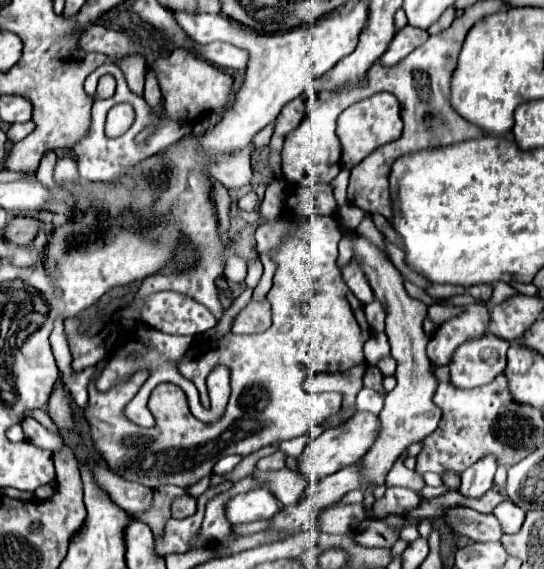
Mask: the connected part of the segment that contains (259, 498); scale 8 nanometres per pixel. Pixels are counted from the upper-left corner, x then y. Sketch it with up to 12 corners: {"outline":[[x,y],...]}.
{"outline":[[268,491],[236,495],[228,505],[232,525],[272,519],[280,501]]}

